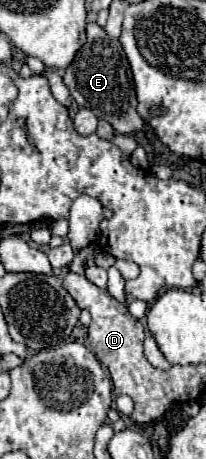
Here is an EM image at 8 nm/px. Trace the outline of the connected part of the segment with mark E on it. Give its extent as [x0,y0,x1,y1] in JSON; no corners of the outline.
[64,21,146,135]

